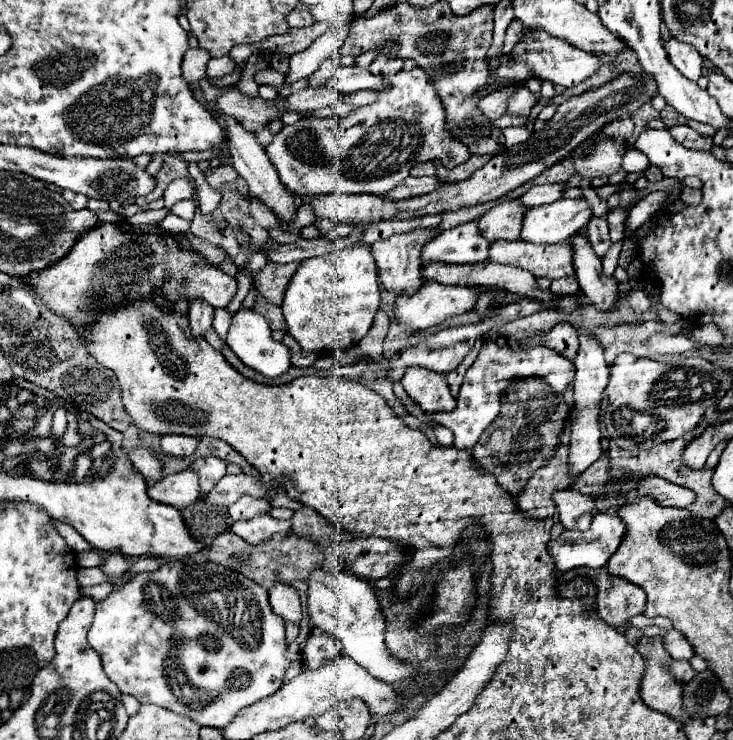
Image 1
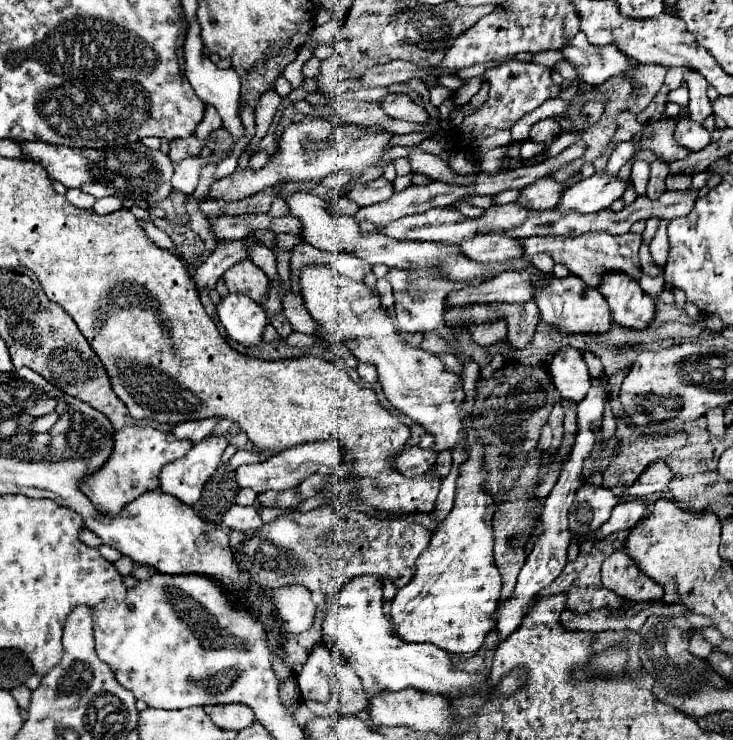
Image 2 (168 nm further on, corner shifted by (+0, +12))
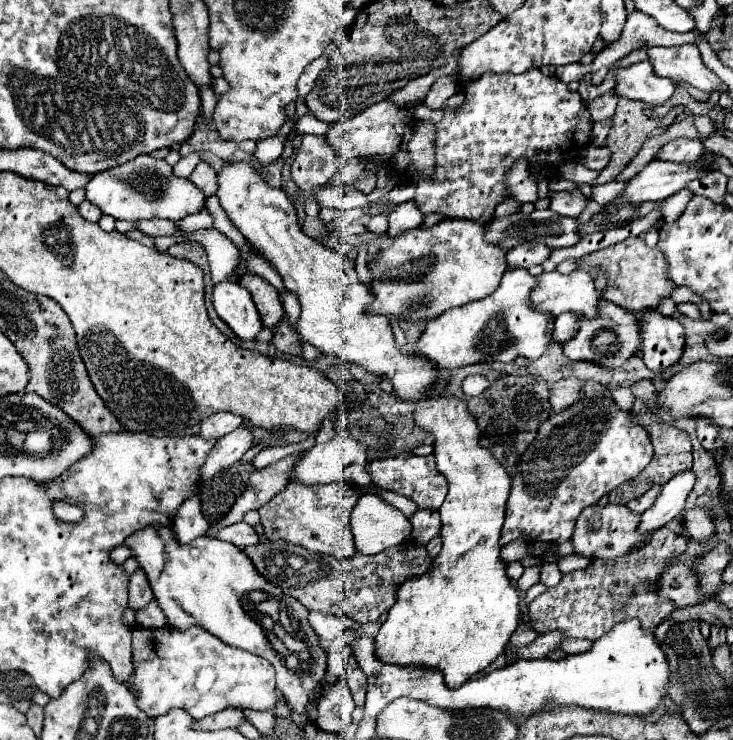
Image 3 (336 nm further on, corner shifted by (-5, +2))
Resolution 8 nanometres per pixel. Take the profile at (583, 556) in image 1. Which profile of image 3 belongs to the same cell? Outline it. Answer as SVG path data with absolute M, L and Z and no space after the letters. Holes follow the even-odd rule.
M693 470L679 472L667 484L663 484L655 504L645 514L641 514L641 530L653 532L657 528L665 526L675 516L679 516L681 510L685 508L685 500L689 496L689 492L693 490L693 486L695 486Z

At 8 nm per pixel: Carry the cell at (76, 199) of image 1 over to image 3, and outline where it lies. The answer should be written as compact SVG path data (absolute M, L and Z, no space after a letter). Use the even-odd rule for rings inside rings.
M81 202L79 204L79 214L85 218L85 220L89 220L89 222L97 222L99 218L101 218L101 210L97 210L97 206L93 204L93 202Z

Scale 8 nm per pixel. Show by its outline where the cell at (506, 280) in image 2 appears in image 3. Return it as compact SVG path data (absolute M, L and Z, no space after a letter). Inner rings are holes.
M573 270L571 274L563 276L559 272L545 272L541 276L537 276L539 286L537 290L533 290L533 306L537 306L537 310L549 310L551 314L561 314L561 312L577 312L583 314L585 318L597 318L599 316L599 304L603 300L601 290L595 286L595 276L587 270Z

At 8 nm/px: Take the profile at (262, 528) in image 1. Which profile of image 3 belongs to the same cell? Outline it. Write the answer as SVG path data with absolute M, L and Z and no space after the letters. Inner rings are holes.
M237 522L237 524L233 524L233 526L227 526L225 530L221 530L221 532L217 534L217 538L235 544L235 546L241 548L241 550L243 550L245 546L253 546L253 544L259 542L259 536L255 534L255 530L253 530L249 524L245 524L245 522Z

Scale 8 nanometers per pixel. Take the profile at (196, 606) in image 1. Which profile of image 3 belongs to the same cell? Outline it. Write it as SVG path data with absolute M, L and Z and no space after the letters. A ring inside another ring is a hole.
M191 626L187 632L173 628L133 628L133 664L135 672L131 676L133 686L137 686L139 698L137 706L149 716L157 718L171 710L173 706L185 708L193 718L205 718L225 708L253 708L253 710L275 710L277 688L275 688L275 670L273 666L251 652L233 648L221 642L217 636Z

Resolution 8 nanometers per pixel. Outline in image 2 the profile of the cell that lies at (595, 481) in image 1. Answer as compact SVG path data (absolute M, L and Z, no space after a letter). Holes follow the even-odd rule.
M624 420L618 422L618 428L616 428L616 436L618 438L618 444L616 444L616 450L612 456L612 462L608 464L608 468L604 470L604 480L602 480L602 486L612 490L614 496L624 496L626 490L636 482L636 478L640 476L640 472L654 460L662 460L664 456L668 456L668 452L680 448L686 444L686 434L674 434L674 436L666 436L666 438L656 438L656 436L650 436L646 430L640 430L636 426L630 426L626 424Z

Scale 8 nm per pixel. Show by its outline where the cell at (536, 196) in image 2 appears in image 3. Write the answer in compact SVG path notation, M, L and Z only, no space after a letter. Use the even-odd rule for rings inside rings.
M581 190L551 194L551 210L561 216L577 218L583 212L583 208L587 206L587 202L589 202L589 198L585 198L581 194Z

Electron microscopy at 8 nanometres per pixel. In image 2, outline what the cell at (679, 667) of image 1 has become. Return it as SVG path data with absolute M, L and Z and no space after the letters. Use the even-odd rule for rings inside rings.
M692 636L692 640L690 640L690 654L694 654L696 658L708 658L710 652L712 652L712 646L704 638Z

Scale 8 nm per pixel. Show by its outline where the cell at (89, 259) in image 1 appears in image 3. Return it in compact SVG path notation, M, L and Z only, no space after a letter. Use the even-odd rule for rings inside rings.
M245 274L245 276L239 278L239 282L245 288L249 288L251 296L253 296L253 302L259 310L263 326L273 330L277 324L281 324L285 312L283 312L279 292L267 280L263 280L261 276L255 276L255 274Z

